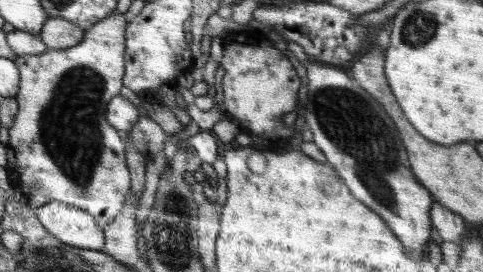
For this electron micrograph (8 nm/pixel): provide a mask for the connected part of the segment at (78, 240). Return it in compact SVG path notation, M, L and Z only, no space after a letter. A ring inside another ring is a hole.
M50 200L35 212L41 225L63 243L97 252L104 248L104 228L97 225L88 211Z

